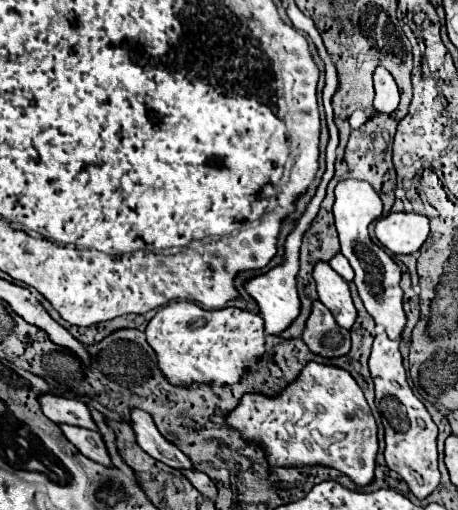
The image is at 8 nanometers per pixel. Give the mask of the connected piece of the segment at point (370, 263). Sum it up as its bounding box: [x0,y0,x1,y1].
[334,180,406,340]

